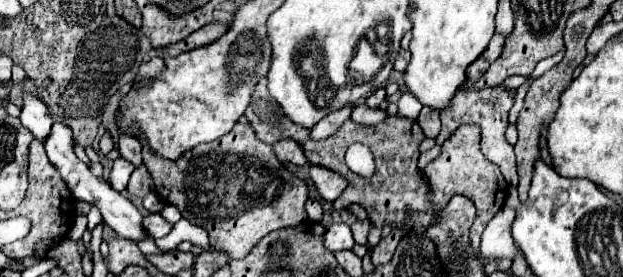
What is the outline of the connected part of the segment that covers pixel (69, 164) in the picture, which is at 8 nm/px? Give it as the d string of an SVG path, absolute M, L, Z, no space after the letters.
M58 122L52 126L52 134L50 134L48 140L44 142L44 148L46 148L46 154L48 154L50 162L52 162L52 164L58 168L58 172L62 174L62 178L64 178L66 186L70 188L72 196L74 196L76 200L84 200L84 202L94 204L94 206L100 210L104 224L110 226L120 238L130 238L130 240L134 240L134 242L146 238L146 232L144 232L144 228L142 228L142 224L140 224L140 222L142 222L142 214L136 210L136 206L134 206L128 198L124 198L120 192L112 190L112 186L110 186L104 178L96 178L96 176L88 170L88 166L86 166L82 160L76 158L76 154L74 154L74 150L72 150L72 142L74 142L74 140L72 140L72 130L70 130L68 126L64 126L64 124L58 124Z

